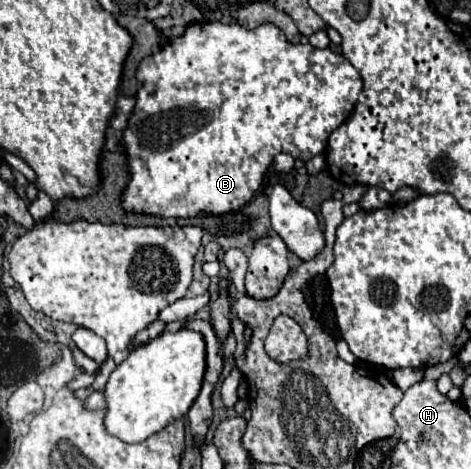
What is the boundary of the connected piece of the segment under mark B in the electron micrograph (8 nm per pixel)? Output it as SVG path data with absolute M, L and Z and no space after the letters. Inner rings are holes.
M221 22L189 24L181 36L177 36L173 42L163 46L157 54L145 56L135 76L137 76L137 82L141 82L141 88L137 92L135 108L127 120L127 126L121 138L125 156L127 156L127 166L129 166L129 182L119 194L119 204L125 212L151 214L159 218L191 218L201 212L217 216L217 214L227 214L227 212L243 208L247 202L251 202L251 198L261 188L263 176L279 152L287 152L293 158L301 158L303 162L321 154L327 146L329 134L349 118L363 88L363 80L359 72L341 54L335 54L329 48L319 50L319 48L313 48L311 44L289 44L283 32L273 24L263 24L255 30L247 30L239 24L221 24Z

